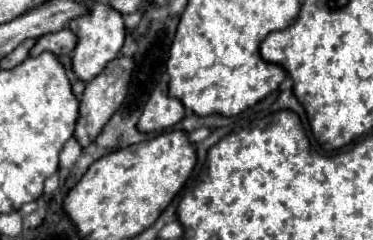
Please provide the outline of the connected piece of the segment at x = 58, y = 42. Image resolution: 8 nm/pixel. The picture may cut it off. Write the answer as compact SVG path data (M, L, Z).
M61 28L59 32L51 32L51 34L45 34L37 40L37 44L33 46L31 50L31 56L39 56L41 52L49 50L57 56L61 54L71 54L77 46L77 36L69 30L69 28Z

